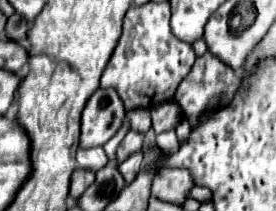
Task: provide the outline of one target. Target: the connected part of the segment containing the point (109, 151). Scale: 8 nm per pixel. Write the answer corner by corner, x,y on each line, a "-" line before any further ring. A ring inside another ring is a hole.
126,120
124,126
118,130
118,134
104,144
104,152
106,152
106,156
108,156
110,162
116,162
116,148
118,148
118,144
122,142
122,138
126,136
126,130
128,130
128,120

